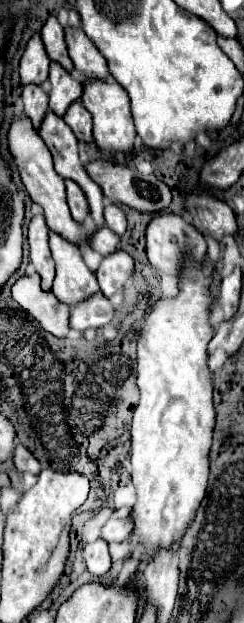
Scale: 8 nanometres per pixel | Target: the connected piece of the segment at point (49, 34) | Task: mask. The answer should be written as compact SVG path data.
M50 16L46 20L46 24L42 26L40 34L42 34L42 42L44 42L44 48L50 56L50 60L62 64L68 72L72 72L74 66L72 66L72 60L68 56L68 48L66 48L66 42L64 42L66 40L64 38L64 26L58 22L58 18Z

